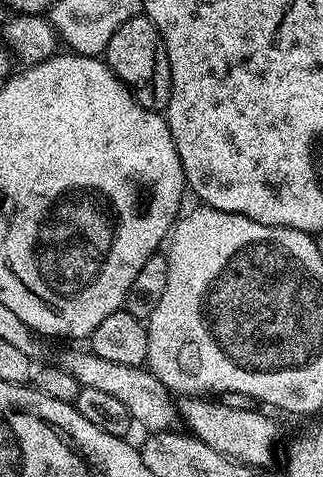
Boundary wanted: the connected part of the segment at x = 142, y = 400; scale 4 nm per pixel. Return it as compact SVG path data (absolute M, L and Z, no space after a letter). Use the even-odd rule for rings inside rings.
M90 349L67 350L61 359L63 369L68 370L80 387L88 386L97 388L100 392L106 392L108 396L114 396L129 408L132 419L144 426L144 431L158 432L168 429L172 425L171 417L177 414L177 402L172 391L168 390L150 369L143 366L130 366L129 364L112 364L109 360L101 360L101 356L91 353Z

